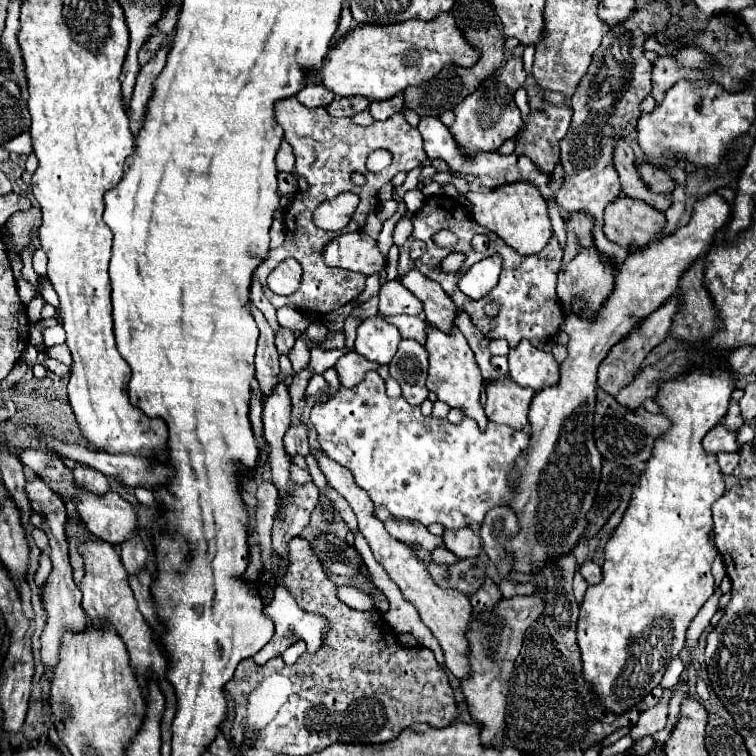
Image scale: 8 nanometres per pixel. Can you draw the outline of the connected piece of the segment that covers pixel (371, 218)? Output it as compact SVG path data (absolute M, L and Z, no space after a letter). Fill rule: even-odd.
M369 212L367 222L365 222L365 226L363 226L363 232L365 232L367 236L371 236L371 238L377 238L379 232L381 232L381 226L383 226L383 222L377 218L377 212Z

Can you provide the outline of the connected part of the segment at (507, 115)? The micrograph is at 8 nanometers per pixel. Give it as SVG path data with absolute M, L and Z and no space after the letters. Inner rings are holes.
M509 58L507 64L501 68L497 78L489 78L485 80L485 84L471 96L467 96L461 104L457 104L455 112L455 122L449 128L453 132L453 136L457 136L457 140L461 142L463 150L467 154L485 150L485 152L493 152L499 150L499 146L513 138L519 128L521 128L521 114L519 108L515 104L515 92L525 84L525 68L521 58Z

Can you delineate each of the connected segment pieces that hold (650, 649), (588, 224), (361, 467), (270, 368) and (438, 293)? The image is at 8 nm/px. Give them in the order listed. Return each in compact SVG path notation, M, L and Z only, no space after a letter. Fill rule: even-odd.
M689 370L687 376L661 384L657 402L663 414L673 420L673 428L655 444L645 472L633 488L631 502L611 540L605 546L603 582L589 586L577 622L577 644L581 648L583 678L593 694L593 706L603 706L613 714L635 708L663 678L665 668L685 644L685 632L701 606L713 594L711 564L717 548L709 540L711 506L725 492L725 480L713 454L703 452L703 436L725 416L735 378L727 370Z
M571 212L569 220L565 220L567 242L565 242L565 254L559 268L559 284L557 284L557 296L561 302L569 306L573 306L577 298L585 302L585 308L577 314L583 320L591 320L603 308L603 304L607 302L607 298L611 296L615 288L615 276L607 270L599 250L595 248L593 226L595 226L595 220L587 212Z
M373 370L367 372L357 386L339 386L327 402L315 402L311 422L317 428L319 446L335 462L351 470L355 484L369 494L375 506L387 508L395 518L417 520L423 526L439 522L445 528L467 528L471 522L481 524L491 508L509 504L513 498L511 488L515 488L509 474L515 470L517 458L529 448L529 434L505 424L489 422L483 432L473 418L451 424L447 418L423 416L421 408L411 406L405 398L389 398L383 378Z
M249 302L249 310L261 330L259 334L259 344L257 344L257 352L255 352L255 376L261 384L261 390L265 394L269 394L273 390L273 386L279 382L277 374L279 374L279 362L277 362L277 348L275 348L275 334L271 330L271 326L267 324L265 316L253 306L253 302Z
M413 268L399 278L399 284L403 284L409 292L413 292L423 302L425 320L429 324L441 330L449 330L453 326L453 312L457 312L457 308L437 282L425 280L425 276Z

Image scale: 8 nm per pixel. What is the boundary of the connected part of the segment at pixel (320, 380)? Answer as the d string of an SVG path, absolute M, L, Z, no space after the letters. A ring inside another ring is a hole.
M313 374L313 378L309 380L309 386L307 386L307 396L319 396L325 390L327 390L325 378L321 374Z

